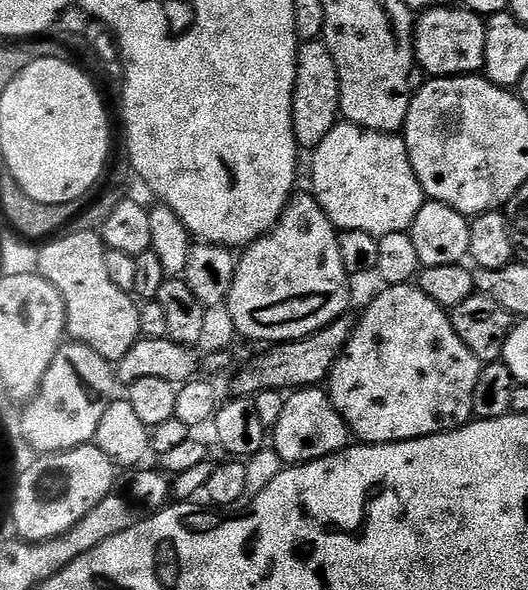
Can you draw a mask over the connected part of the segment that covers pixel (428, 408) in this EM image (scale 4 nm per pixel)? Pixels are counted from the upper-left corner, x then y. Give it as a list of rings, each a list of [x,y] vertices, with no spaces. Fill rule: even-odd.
[[[415,284],[403,286],[385,286],[382,294],[377,294],[369,302],[369,307],[357,318],[357,327],[353,330],[353,335],[349,337],[349,343],[341,349],[341,355],[333,361],[333,367],[329,370],[327,379],[327,393],[329,399],[333,401],[333,407],[343,416],[343,420],[349,426],[350,435],[361,444],[380,444],[382,442],[410,442],[416,438],[426,438],[436,434],[445,434],[448,430],[457,430],[461,426],[466,426],[473,418],[471,408],[472,393],[475,392],[475,383],[479,380],[479,372],[482,362],[477,359],[455,336],[455,328],[451,324],[449,314],[427,292],[423,292]]]

